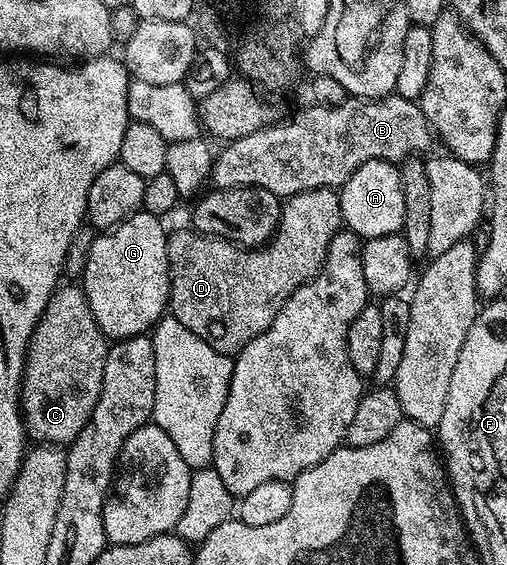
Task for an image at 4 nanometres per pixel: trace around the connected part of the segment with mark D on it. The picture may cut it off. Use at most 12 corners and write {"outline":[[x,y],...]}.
{"outline":[[336,189],[284,199],[246,248],[169,240],[168,313],[236,356],[321,270]]}

